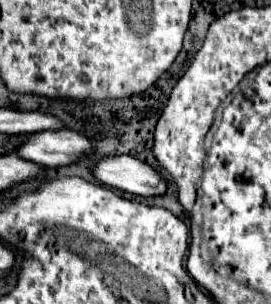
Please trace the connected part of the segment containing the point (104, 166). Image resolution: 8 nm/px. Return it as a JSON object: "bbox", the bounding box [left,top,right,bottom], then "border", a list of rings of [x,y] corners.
{"bbox":[94,155,168,197],"border":[[[130,155],[106,157],[102,161],[96,161],[94,175],[98,181],[110,187],[140,197],[158,197],[166,195],[168,191],[166,179],[154,167]]]}

